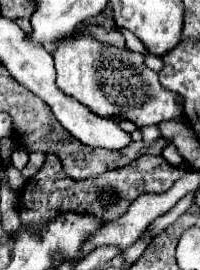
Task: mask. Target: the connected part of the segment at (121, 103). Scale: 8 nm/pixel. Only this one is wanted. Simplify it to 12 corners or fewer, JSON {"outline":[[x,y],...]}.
{"outline":[[85,32],[53,50],[59,90],[143,128],[183,114],[143,54]]}

